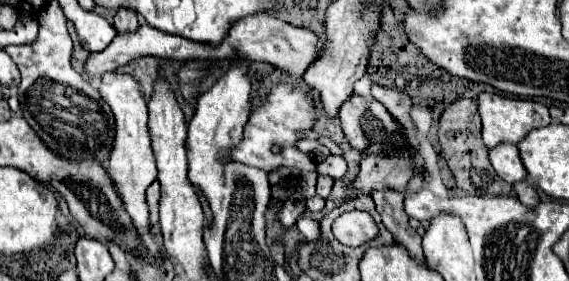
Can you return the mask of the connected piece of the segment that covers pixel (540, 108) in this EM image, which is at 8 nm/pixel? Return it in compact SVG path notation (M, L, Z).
M479 93L477 107L479 107L481 121L483 121L483 141L489 149L493 149L497 143L517 145L531 129L545 127L551 123L547 107L543 103L529 101L529 99L513 99L513 97L503 97L497 93Z

